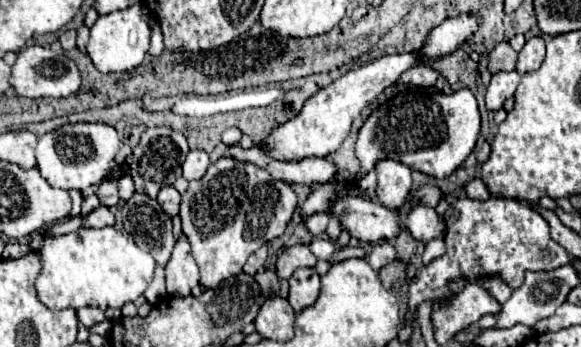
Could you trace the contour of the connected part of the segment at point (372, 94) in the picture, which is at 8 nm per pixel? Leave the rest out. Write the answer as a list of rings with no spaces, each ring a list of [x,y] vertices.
[[[394,54],[394,56],[382,56],[378,60],[372,60],[356,70],[346,72],[342,78],[334,80],[330,86],[318,90],[312,98],[306,100],[302,112],[288,122],[276,126],[270,130],[270,134],[264,138],[264,142],[256,144],[264,154],[284,160],[284,162],[300,162],[310,156],[326,158],[328,154],[336,152],[344,138],[350,132],[352,120],[366,108],[370,102],[376,100],[376,96],[390,84],[394,84],[400,74],[416,64],[414,54]]]

